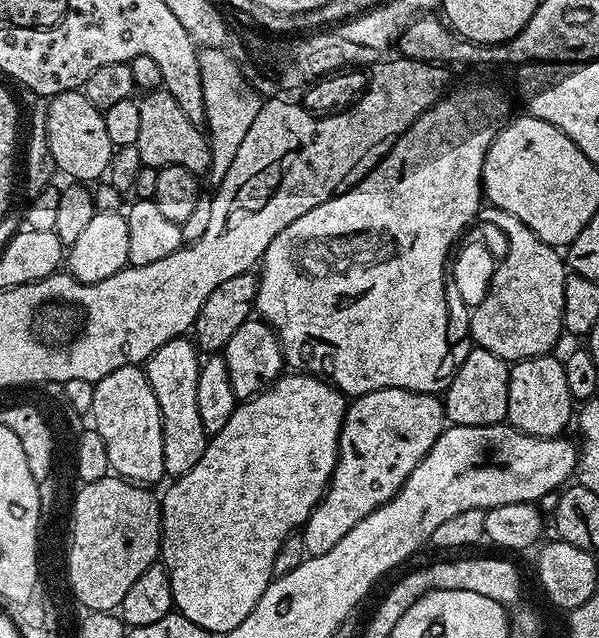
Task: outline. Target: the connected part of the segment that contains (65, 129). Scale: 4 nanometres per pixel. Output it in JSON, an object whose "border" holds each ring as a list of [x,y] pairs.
{"border":[[[68,90],[65,94],[55,95],[48,104],[46,128],[50,156],[54,156],[54,164],[61,175],[65,174],[68,180],[80,184],[92,184],[107,175],[114,147],[110,135],[106,133],[103,113],[86,100],[83,92]]]}

